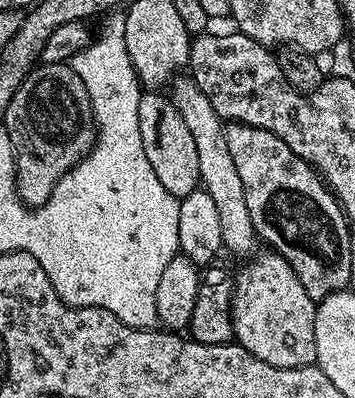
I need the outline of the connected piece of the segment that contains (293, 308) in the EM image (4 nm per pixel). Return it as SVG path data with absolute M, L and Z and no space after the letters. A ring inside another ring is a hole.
M256 252L234 274L232 288L232 333L235 341L246 352L258 356L274 368L298 368L310 366L316 361L314 344L314 320L317 299L302 288L294 268L271 252Z

